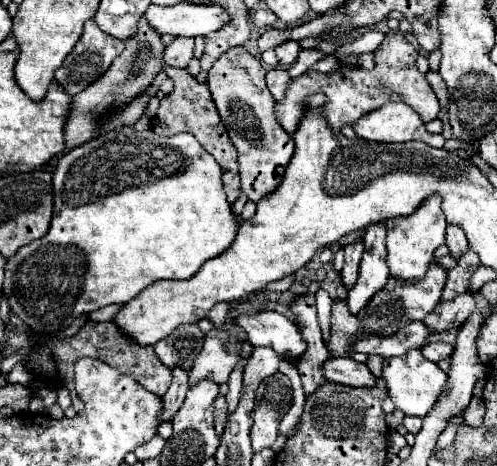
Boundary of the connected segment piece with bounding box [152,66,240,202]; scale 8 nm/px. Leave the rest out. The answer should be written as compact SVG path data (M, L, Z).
M164 66L162 68L166 72L168 78L172 78L174 82L174 90L170 94L166 94L160 102L158 114L152 118L152 128L162 134L162 136L172 136L172 134L180 134L180 132L190 132L196 136L196 140L216 158L216 162L222 166L222 182L224 182L224 190L228 194L228 200L234 202L238 192L240 192L240 178L238 178L238 162L236 162L236 148L232 146L226 128L220 120L220 114L216 110L216 104L212 100L210 88L206 82L198 82L186 68L172 68L172 66Z

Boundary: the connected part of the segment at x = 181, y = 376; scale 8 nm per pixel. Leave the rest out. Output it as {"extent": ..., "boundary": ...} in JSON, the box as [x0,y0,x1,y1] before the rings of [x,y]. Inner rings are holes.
{"extent":[162,366,188,420],"boundary":[[[180,366],[172,368],[172,376],[174,376],[174,380],[162,398],[164,400],[162,420],[172,420],[172,416],[178,412],[178,408],[182,406],[182,402],[186,398],[186,392],[188,392],[188,374]]]}

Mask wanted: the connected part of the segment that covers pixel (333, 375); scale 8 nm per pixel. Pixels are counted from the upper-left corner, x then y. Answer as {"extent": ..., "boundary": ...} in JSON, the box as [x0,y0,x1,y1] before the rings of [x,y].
{"extent":[322,356,374,386],"boundary":[[[330,356],[322,364],[324,378],[330,382],[346,384],[346,386],[374,386],[374,376],[366,364],[356,362],[350,356],[335,358]]]}

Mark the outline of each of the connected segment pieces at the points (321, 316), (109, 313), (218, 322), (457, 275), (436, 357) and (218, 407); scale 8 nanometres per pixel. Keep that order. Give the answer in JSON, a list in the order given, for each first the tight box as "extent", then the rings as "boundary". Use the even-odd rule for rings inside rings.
[{"extent":[316,286,332,336],"boundary":[[[320,286],[316,292],[316,308],[318,308],[318,320],[320,320],[320,328],[326,336],[328,332],[328,320],[330,320],[330,310],[332,310],[332,298],[330,294]]]},{"extent":[90,304,122,322],"boundary":[[[110,304],[106,308],[100,308],[98,312],[90,312],[90,320],[96,320],[96,322],[108,322],[108,320],[114,320],[114,316],[122,310],[122,304]]]},{"extent":[206,302,228,326],"boundary":[[[222,302],[222,304],[216,304],[208,314],[206,318],[214,324],[214,326],[222,326],[226,322],[226,314],[228,314],[228,304]]]},{"extent":[442,252,480,300],"boundary":[[[466,252],[466,256],[462,256],[462,260],[458,260],[456,268],[452,268],[448,272],[448,280],[446,280],[446,286],[442,290],[442,300],[444,298],[452,300],[452,298],[460,296],[462,292],[466,292],[468,290],[468,280],[478,266],[480,266],[478,256],[474,256],[474,252]]]},{"extent":[420,342,454,362],"boundary":[[[432,342],[432,344],[426,344],[420,352],[422,352],[422,356],[426,360],[440,362],[440,360],[448,358],[454,352],[454,346],[452,344],[444,344],[444,342]]]},{"extent":[214,396,228,436],"boundary":[[[218,396],[214,400],[214,422],[216,422],[216,434],[222,436],[224,426],[228,422],[228,410],[226,410],[226,398],[224,396]]]}]

